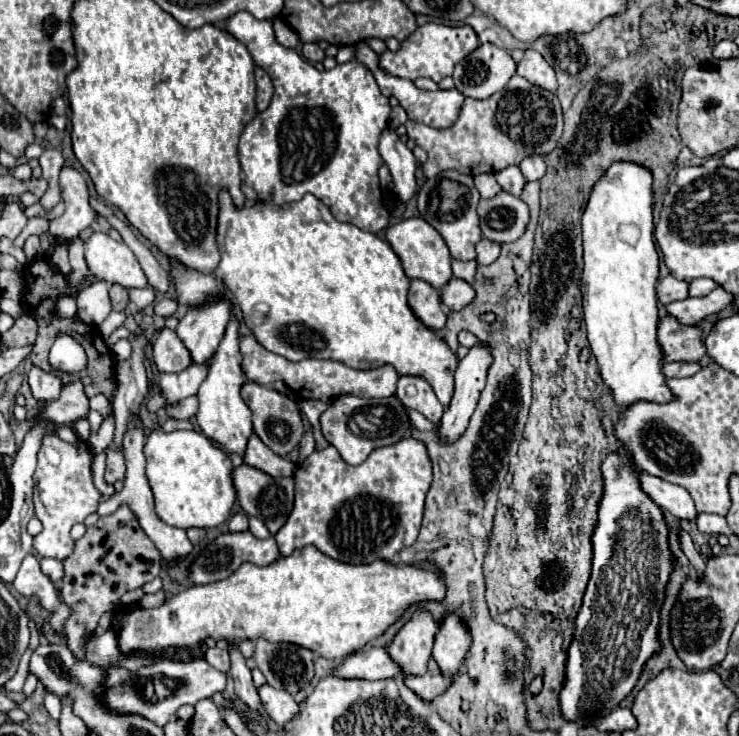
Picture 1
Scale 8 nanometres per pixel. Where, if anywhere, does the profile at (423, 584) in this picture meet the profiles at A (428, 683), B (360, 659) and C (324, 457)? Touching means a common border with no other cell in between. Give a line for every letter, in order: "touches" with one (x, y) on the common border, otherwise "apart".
A: apart
B: touches (355, 651)
C: touches (337, 559)

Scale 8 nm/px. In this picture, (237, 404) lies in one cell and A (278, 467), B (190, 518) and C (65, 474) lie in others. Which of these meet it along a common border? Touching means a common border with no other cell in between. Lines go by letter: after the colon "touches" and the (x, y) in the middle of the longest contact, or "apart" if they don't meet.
A: touches (246, 444)
B: touches (222, 450)
C: apart

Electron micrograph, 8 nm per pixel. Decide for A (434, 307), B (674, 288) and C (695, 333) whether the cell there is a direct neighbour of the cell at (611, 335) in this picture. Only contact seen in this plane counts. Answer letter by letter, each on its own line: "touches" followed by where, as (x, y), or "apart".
A: apart
B: touches (655, 291)
C: touches (659, 343)

